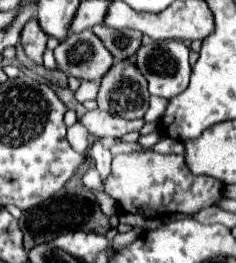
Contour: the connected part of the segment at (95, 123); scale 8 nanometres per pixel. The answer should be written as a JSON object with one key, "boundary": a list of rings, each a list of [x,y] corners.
{"boundary":[[[87,111],[81,119],[81,125],[87,127],[87,131],[91,135],[97,135],[99,139],[107,139],[107,137],[121,137],[129,131],[139,131],[143,127],[143,119],[127,120],[119,115],[111,115],[105,111]]]}

